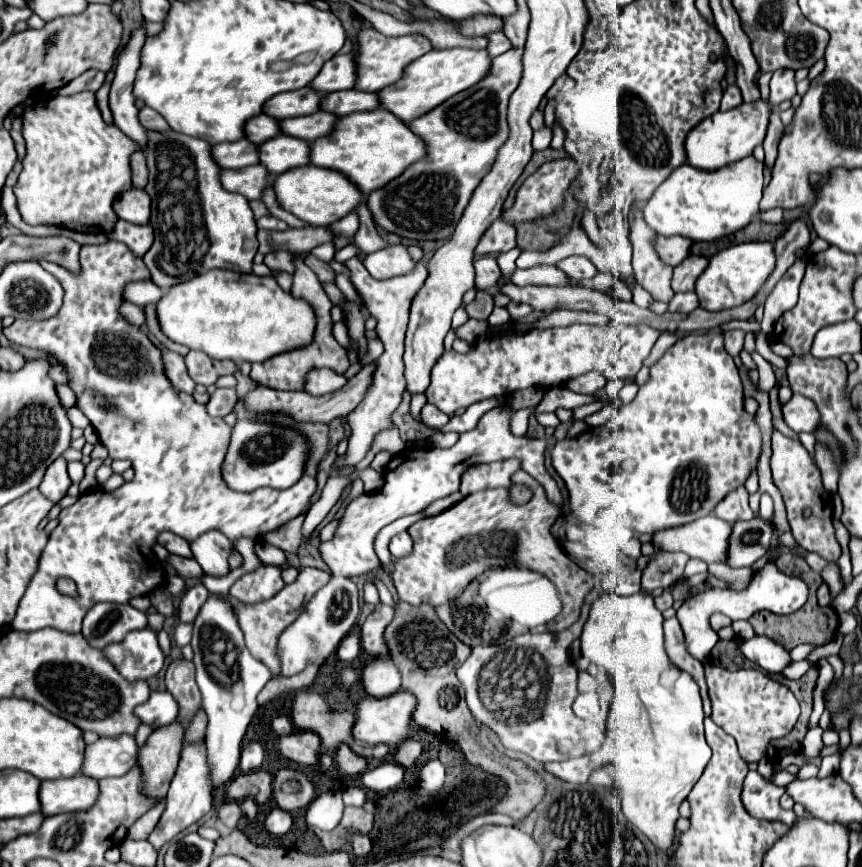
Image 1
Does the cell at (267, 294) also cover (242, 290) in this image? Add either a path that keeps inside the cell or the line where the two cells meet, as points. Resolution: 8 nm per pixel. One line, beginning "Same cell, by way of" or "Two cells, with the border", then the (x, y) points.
Same cell, by way of (242, 297)

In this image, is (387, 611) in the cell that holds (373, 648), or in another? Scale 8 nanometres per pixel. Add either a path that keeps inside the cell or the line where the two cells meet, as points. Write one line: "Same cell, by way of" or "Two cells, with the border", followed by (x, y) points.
Same cell, by way of (377, 639)

